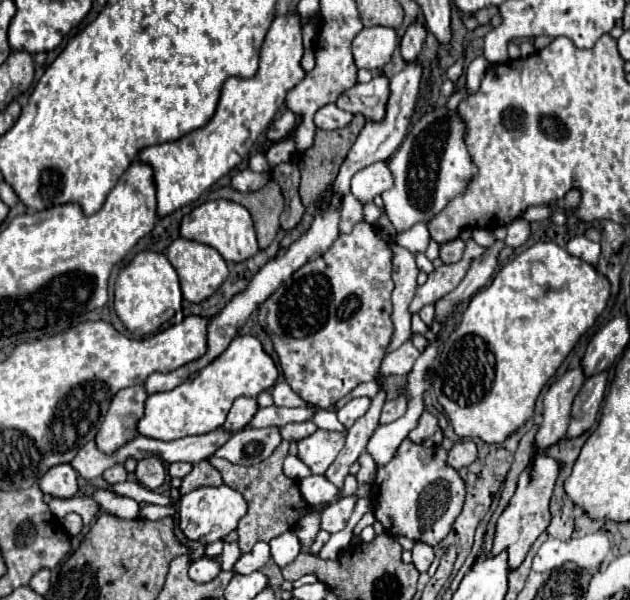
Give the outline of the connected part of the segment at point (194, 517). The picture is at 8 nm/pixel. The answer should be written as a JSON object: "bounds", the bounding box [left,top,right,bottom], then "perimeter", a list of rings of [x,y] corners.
{"bounds":[178,484,246,544],"perimeter":[[[222,484],[218,488],[198,488],[180,500],[178,510],[178,526],[188,540],[198,540],[202,544],[212,544],[216,540],[224,540],[232,530],[236,530],[240,518],[246,514],[246,500],[240,492]]]}

